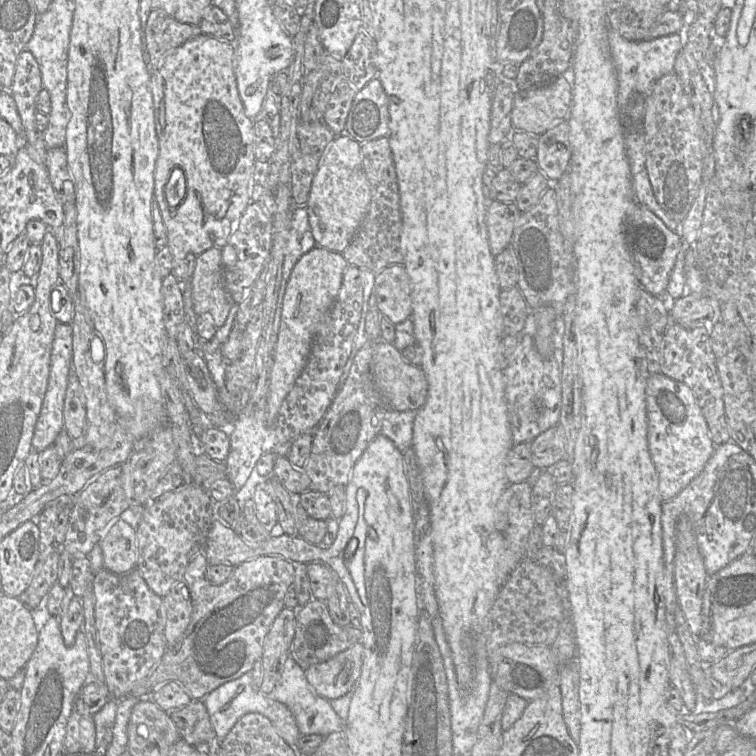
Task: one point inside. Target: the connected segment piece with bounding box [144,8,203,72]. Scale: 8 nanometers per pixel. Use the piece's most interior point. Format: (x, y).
(163, 33)

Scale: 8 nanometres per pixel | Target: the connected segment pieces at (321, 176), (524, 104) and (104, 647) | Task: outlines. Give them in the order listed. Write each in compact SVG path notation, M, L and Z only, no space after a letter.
M343 133L326 147L305 205L316 244L343 252L358 231L370 202L371 189L362 167L361 144Z
M567 69L543 87L518 89L512 110L514 128L540 136L568 119L572 106L572 71Z
M103 569L101 572L94 575L92 587L95 599L95 624L101 645L105 683L107 684L113 699L118 701L128 696L131 693L132 689L135 687L135 685L140 680L149 675L161 661L167 649L167 644L165 641L165 608L162 598L150 590L150 588L140 575L139 571L136 569L123 575L115 575Z

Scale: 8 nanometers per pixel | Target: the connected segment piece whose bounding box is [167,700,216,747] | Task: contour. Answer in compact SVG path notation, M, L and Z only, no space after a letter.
M192 700L189 705L167 713L180 737L194 747L199 743L208 743L216 736L203 700Z

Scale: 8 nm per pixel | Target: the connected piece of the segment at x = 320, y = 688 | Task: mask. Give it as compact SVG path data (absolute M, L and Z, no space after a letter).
M357 643L326 661L311 665L305 670L307 681L327 700L344 696L359 679L363 651L362 643Z

